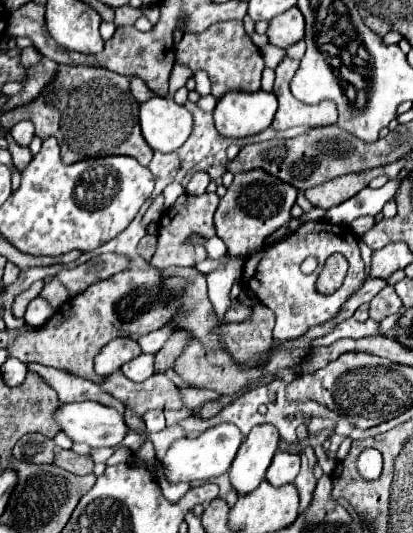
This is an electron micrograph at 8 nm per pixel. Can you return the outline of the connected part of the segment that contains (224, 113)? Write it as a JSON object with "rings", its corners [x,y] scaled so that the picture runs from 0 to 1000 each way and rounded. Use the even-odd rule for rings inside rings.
{"rings":[[[554,169],[525,188],[516,221],[545,259],[593,259],[651,240],[666,206],[671,184],[661,173]]]}

